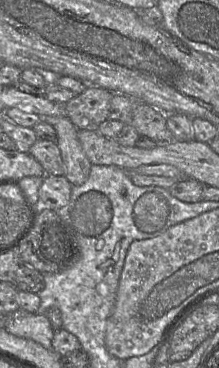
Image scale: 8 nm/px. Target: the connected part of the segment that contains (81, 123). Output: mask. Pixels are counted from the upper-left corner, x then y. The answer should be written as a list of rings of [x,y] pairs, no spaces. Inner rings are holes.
[[[85,85],[85,90],[65,104],[66,117],[78,130],[95,130],[106,121],[110,112],[113,93],[97,86]]]

